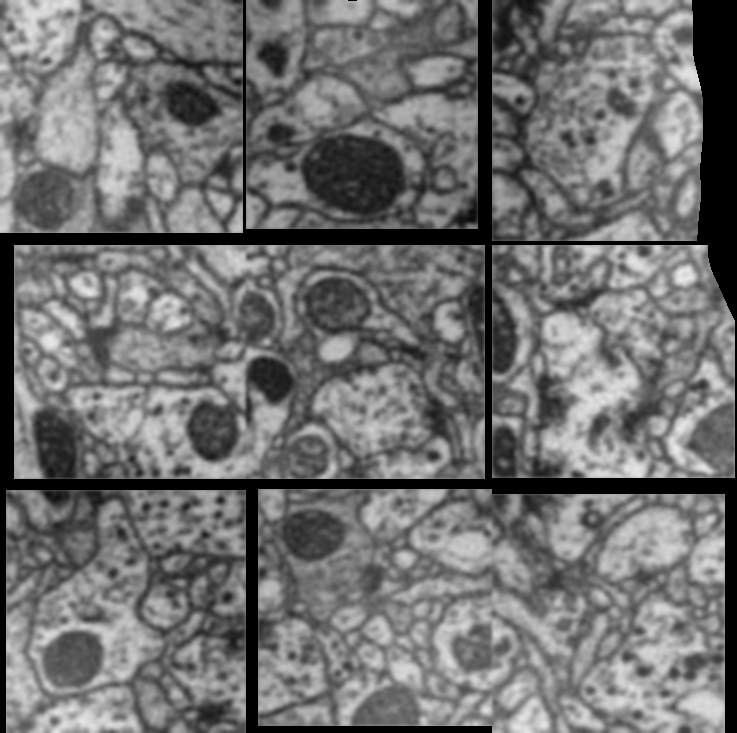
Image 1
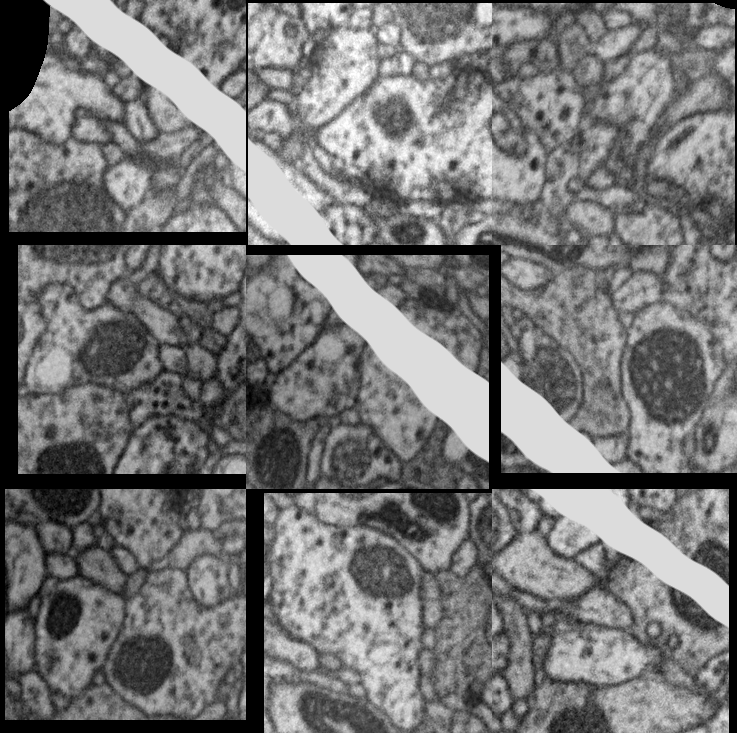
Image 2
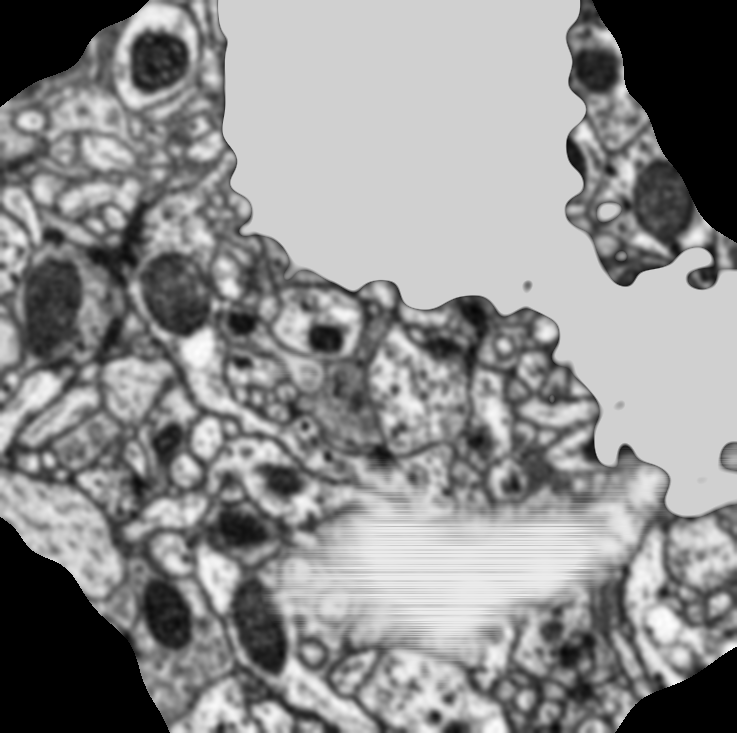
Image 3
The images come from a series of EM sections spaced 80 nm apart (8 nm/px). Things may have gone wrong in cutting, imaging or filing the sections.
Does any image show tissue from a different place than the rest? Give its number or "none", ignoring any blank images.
none

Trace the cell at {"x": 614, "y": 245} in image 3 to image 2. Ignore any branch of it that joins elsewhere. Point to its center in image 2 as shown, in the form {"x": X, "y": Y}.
{"x": 162, "y": 326}

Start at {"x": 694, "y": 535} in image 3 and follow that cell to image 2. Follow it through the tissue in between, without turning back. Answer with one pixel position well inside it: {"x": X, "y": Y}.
{"x": 344, "y": 64}

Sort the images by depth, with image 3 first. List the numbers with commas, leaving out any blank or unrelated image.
3, 1, 2

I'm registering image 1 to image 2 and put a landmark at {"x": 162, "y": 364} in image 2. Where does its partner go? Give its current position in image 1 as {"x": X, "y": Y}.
{"x": 372, "y": 675}

